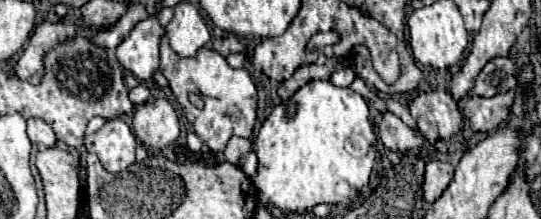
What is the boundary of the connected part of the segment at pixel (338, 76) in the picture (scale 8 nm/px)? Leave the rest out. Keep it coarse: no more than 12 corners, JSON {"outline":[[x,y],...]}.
{"outline":[[337,69],[331,75],[331,83],[337,87],[351,87],[355,73]]}

